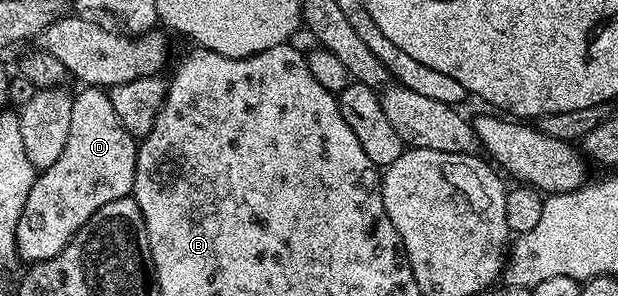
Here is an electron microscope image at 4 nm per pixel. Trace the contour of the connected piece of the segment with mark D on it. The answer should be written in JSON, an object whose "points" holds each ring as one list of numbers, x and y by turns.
{"points":[[84,86,79,90,80,93,72,96,73,110,66,146,63,147,58,160,37,175,34,186,26,198,22,218,18,218,16,251,19,259,28,260,29,265,57,256,70,242,73,234,102,206,106,206,106,202,114,202,123,196,132,196,136,173,137,137,132,136,126,130,126,126,122,126,122,122,118,122,118,114,114,114,114,106,105,89]]}

